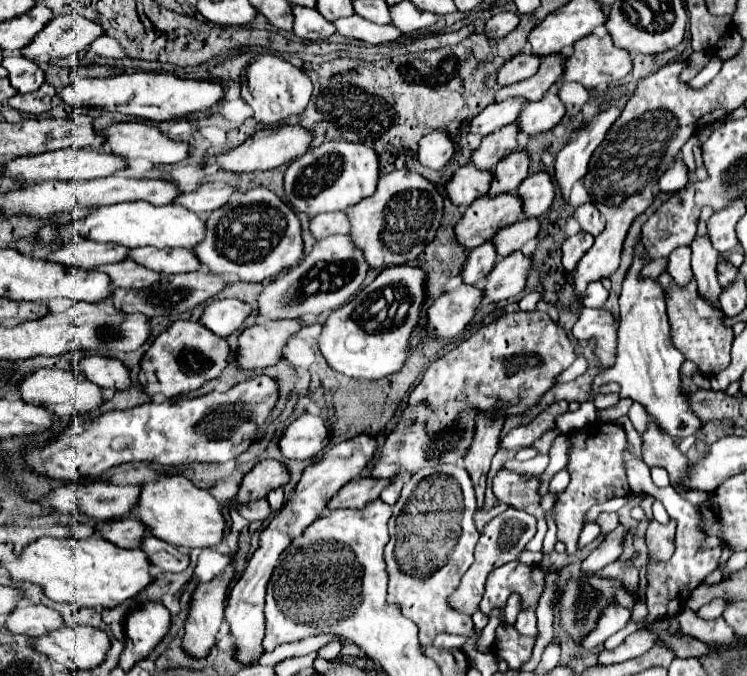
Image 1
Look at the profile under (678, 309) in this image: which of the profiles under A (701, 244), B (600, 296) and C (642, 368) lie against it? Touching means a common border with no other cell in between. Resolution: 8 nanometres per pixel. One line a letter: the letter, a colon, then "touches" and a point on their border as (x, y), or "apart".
A: touches (702, 295)
B: apart
C: touches (670, 327)

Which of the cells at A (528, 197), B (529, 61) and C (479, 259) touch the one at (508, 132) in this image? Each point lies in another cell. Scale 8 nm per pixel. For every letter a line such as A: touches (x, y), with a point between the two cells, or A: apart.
A: apart
B: apart
C: apart

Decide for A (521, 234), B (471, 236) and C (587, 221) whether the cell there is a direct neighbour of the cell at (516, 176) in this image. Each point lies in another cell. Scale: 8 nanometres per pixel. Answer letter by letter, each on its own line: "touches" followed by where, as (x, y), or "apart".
A: apart
B: touches (501, 193)
C: apart

